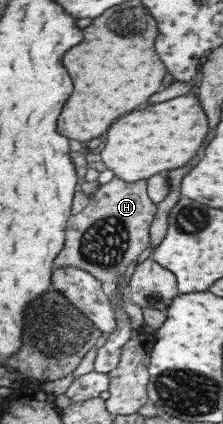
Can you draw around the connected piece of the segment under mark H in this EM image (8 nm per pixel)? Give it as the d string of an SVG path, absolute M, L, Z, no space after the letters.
M114 175L110 182L101 184L94 194L89 196L89 203L82 212L70 216L65 232L65 244L58 258L54 259L53 268L73 266L80 268L100 282L117 282L125 274L126 268L135 262L138 256L149 247L149 230L157 214L157 204L149 199L147 179L126 182Z

